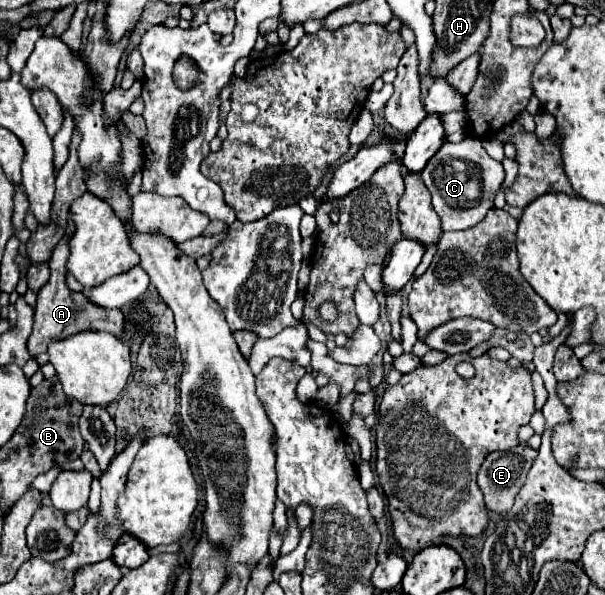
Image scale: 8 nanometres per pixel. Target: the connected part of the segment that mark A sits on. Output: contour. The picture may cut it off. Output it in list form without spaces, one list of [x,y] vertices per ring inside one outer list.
[[[69,222],[67,236],[55,246],[55,250],[51,254],[51,260],[49,260],[49,270],[51,270],[49,282],[37,294],[33,332],[31,332],[29,340],[27,340],[27,350],[29,350],[31,356],[39,356],[39,354],[47,352],[49,342],[63,340],[63,338],[73,336],[73,334],[83,332],[83,330],[105,330],[105,332],[115,334],[115,336],[121,336],[121,332],[123,332],[123,314],[121,314],[121,310],[117,310],[117,308],[113,308],[113,310],[99,308],[99,306],[87,302],[87,298],[81,292],[71,292],[67,288],[67,284],[65,284],[65,276],[67,276],[65,262],[67,262],[67,256],[69,256],[67,242],[69,242],[71,230],[73,230],[73,226]]]

